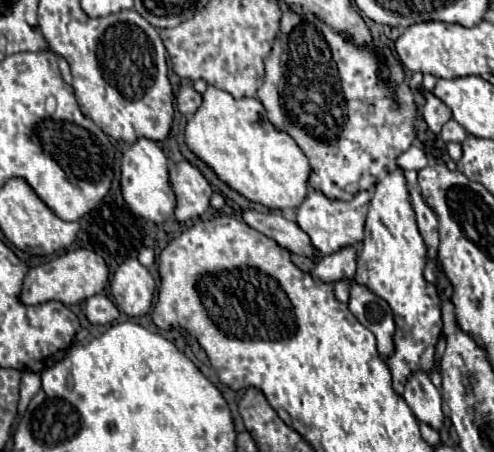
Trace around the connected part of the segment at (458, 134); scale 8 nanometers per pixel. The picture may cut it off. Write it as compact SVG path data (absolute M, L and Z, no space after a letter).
M449 120L445 126L443 126L443 132L441 132L441 138L443 142L463 142L467 138L467 132L463 126L459 126L455 120Z

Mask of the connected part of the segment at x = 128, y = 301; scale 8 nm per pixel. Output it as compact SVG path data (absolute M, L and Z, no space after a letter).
M127 258L113 274L111 296L127 316L143 316L151 310L155 280L137 258Z

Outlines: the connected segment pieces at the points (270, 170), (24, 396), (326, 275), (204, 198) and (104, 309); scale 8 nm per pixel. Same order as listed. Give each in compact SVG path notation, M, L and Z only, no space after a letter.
M207 86L199 110L187 120L185 144L221 182L251 202L283 210L297 208L307 196L307 176L311 172L307 156L289 134L273 128L257 98L237 100L225 90Z
M25 372L23 374L23 380L21 380L21 400L19 400L19 408L17 408L19 416L27 410L27 404L37 394L39 386L41 386L39 374L35 374L35 372Z
M345 246L335 254L321 256L319 260L321 262L317 262L311 276L321 280L321 282L337 282L343 276L347 276L347 278L355 276L355 268L357 268L357 250L355 250L355 246Z
M187 160L171 164L169 182L175 192L175 210L173 210L175 222L199 218L207 210L211 198L211 186L203 178L203 174Z
M95 294L85 302L85 316L91 324L111 324L119 318L119 310L105 294Z

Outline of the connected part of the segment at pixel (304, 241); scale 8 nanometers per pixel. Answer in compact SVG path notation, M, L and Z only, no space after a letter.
M247 208L243 212L243 220L247 222L247 226L251 226L253 230L257 230L257 232L265 234L267 238L275 240L285 250L289 250L293 254L303 254L303 256L319 258L319 254L311 246L309 236L295 222L283 218L281 214L259 212L259 210Z

